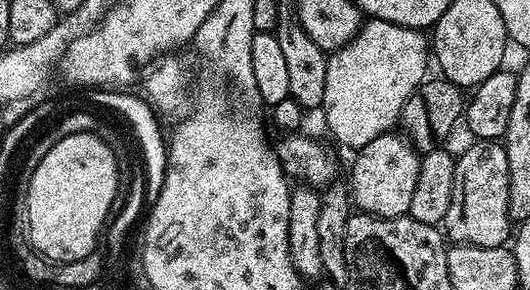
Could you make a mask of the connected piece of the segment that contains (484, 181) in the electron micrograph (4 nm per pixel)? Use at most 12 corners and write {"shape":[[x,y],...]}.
{"shape":[[507,152],[457,158],[443,233],[459,246],[511,238]]}

